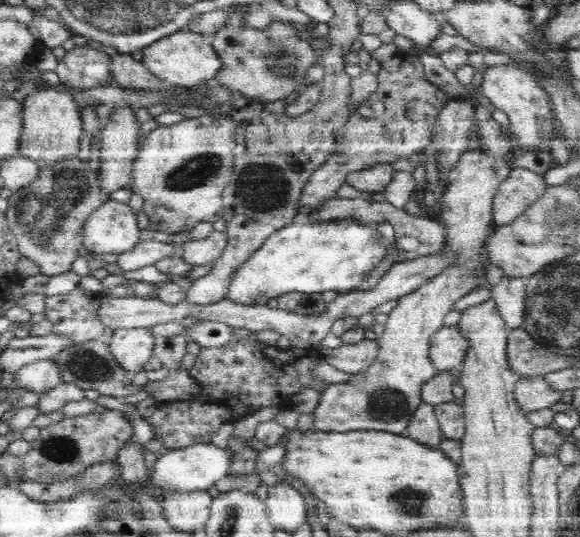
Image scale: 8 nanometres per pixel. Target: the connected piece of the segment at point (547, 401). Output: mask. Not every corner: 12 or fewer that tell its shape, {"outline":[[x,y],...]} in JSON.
{"outline":[[543,376],[522,377],[514,389],[525,415],[561,402]]}

